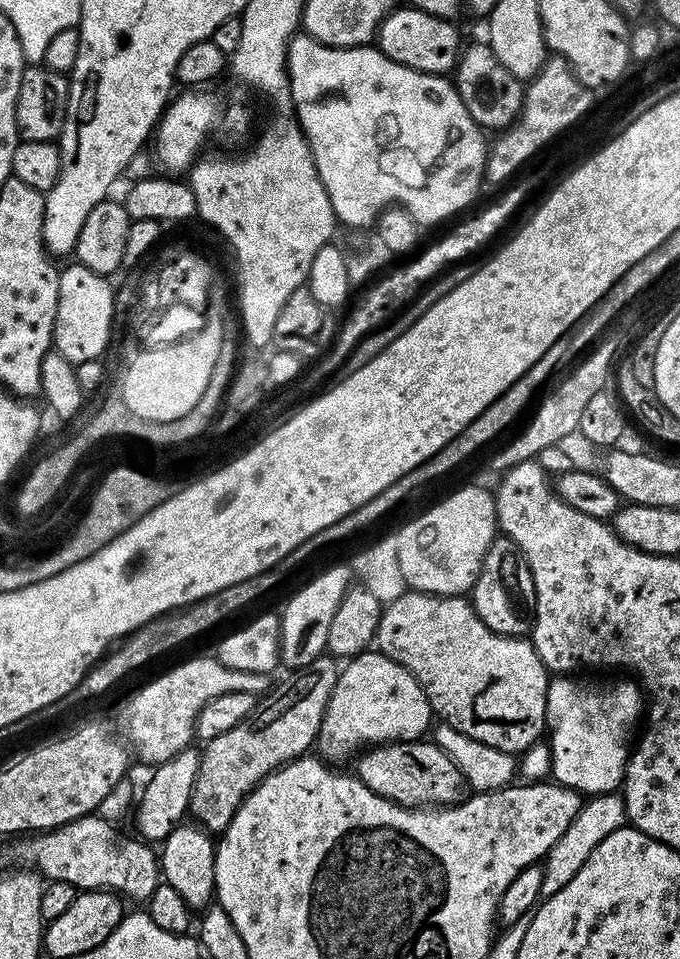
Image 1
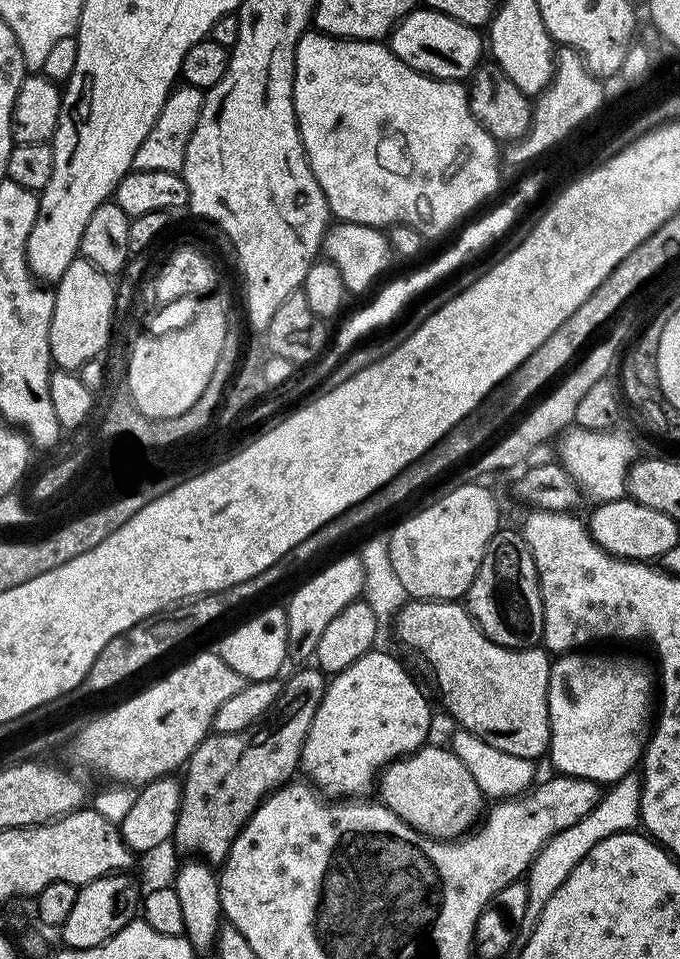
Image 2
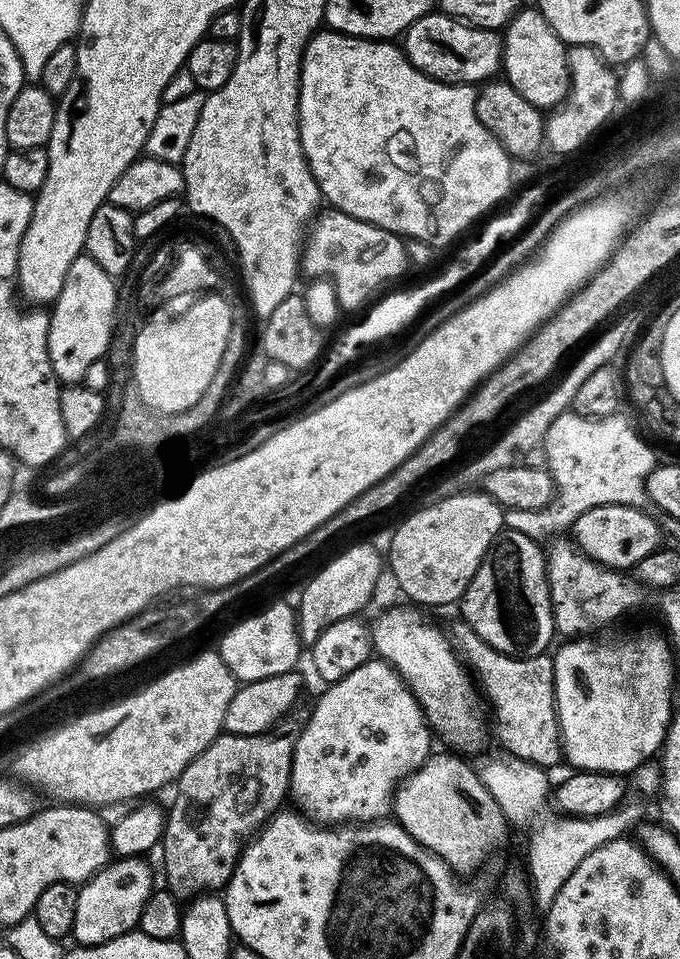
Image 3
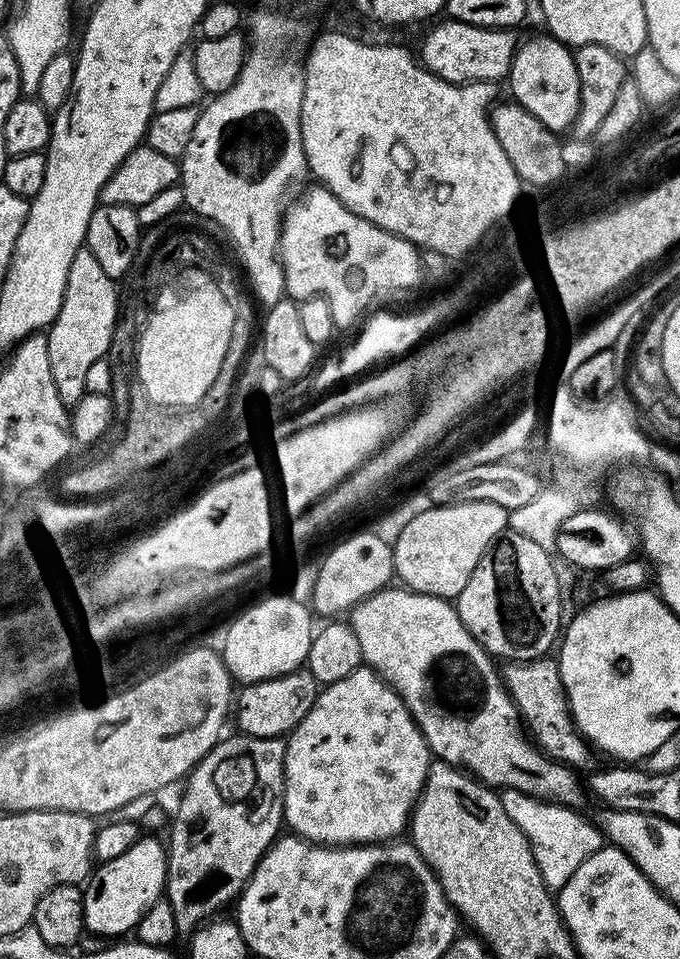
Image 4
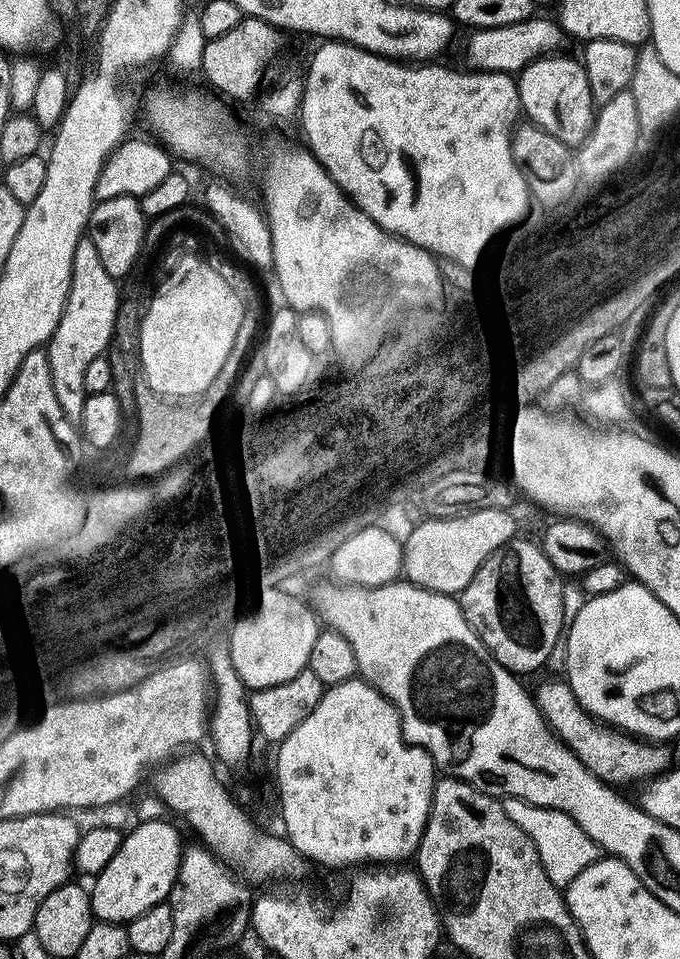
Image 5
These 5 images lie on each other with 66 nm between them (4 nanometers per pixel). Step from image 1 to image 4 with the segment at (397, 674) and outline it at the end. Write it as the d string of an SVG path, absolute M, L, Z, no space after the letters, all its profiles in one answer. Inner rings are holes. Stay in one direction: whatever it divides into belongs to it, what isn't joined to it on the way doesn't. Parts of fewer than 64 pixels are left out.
M361 666L353 670L352 673L346 678L342 678L340 681L336 681L333 684L327 685L321 691L320 695L316 698L316 705L312 707L310 710L310 714L306 714L306 718L302 718L302 722L300 725L290 733L287 737L286 743L288 745L288 749L286 750L286 758L284 759L284 822L285 825L295 835L306 839L311 840L313 844L323 844L325 846L351 846L354 844L371 844L373 842L392 842L397 839L396 836L400 831L407 829L409 827L410 821L412 819L412 810L416 807L416 802L420 798L420 791L424 788L424 783L426 782L426 778L428 777L428 770L432 767L434 763L434 757L432 754L432 749L428 747L428 743L426 742L426 738L422 733L420 733L420 727L414 722L414 718L410 714L410 710L404 704L404 699L399 696L391 686L384 681L383 678L379 676L373 669L367 666Z

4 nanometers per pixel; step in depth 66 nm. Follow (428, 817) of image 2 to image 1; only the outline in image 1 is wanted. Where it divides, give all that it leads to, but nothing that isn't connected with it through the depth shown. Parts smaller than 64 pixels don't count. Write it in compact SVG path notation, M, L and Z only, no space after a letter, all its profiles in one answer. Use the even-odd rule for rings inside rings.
M397 742L378 744L359 753L355 775L374 794L403 808L455 806L465 799L466 785L462 770L435 742Z

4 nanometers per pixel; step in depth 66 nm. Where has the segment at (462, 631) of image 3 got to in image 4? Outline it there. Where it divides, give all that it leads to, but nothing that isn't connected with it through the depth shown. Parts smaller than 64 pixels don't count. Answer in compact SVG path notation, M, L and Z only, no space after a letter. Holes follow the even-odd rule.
M541 658L523 662L508 662L503 665L502 679L508 695L520 711L521 721L532 741L544 755L560 764L567 764L573 770L597 767L597 753L591 744L576 731L572 711L568 709L568 699L562 686L560 665L555 659Z

